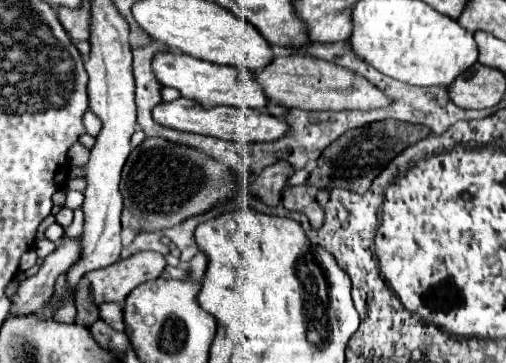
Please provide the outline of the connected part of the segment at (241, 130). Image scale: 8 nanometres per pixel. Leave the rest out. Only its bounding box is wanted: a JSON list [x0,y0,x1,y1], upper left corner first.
[152,98,288,144]

